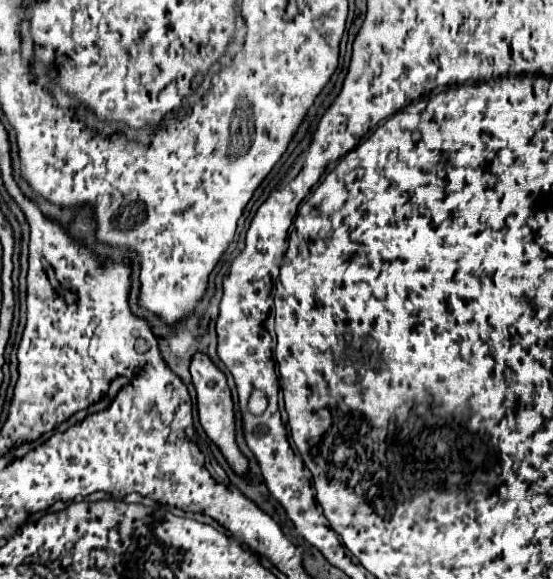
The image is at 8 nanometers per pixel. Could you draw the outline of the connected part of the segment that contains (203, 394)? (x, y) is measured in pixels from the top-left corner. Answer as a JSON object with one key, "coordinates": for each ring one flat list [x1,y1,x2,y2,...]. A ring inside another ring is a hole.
{"coordinates":[[195,354,193,362,191,362,191,376,193,376,193,386,197,390,197,410,199,410,199,420,201,420,203,430,221,448,221,452,225,454,225,458,229,460,229,464,233,466,233,470,239,472,239,474,245,474,245,470,247,470,247,458,239,452,239,448,235,444,233,400,231,400,231,392,229,392,225,374,209,360,209,356]]}

